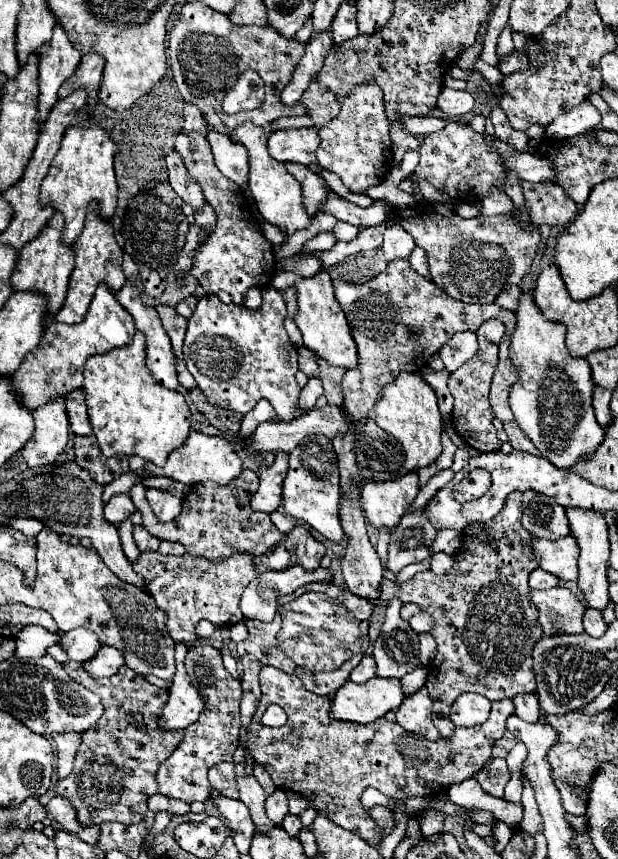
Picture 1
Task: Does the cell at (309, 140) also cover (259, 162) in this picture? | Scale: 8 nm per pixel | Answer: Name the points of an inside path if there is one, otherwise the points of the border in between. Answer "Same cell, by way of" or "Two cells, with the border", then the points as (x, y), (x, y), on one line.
Two cells, with the border (284, 163), (274, 160), (268, 152), (267, 141), (269, 133), (288, 128), (315, 128)

